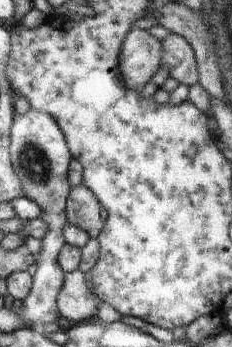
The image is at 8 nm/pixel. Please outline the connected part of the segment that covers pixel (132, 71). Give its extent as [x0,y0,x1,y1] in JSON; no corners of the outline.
[120,29,163,89]

